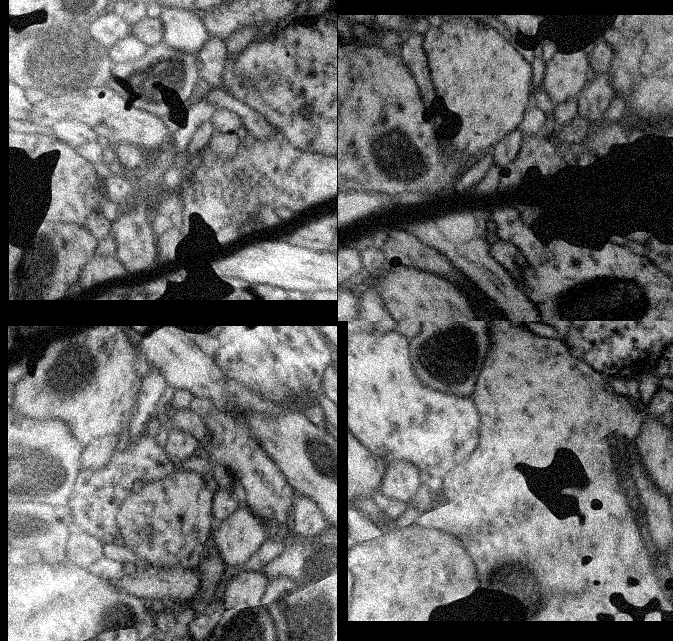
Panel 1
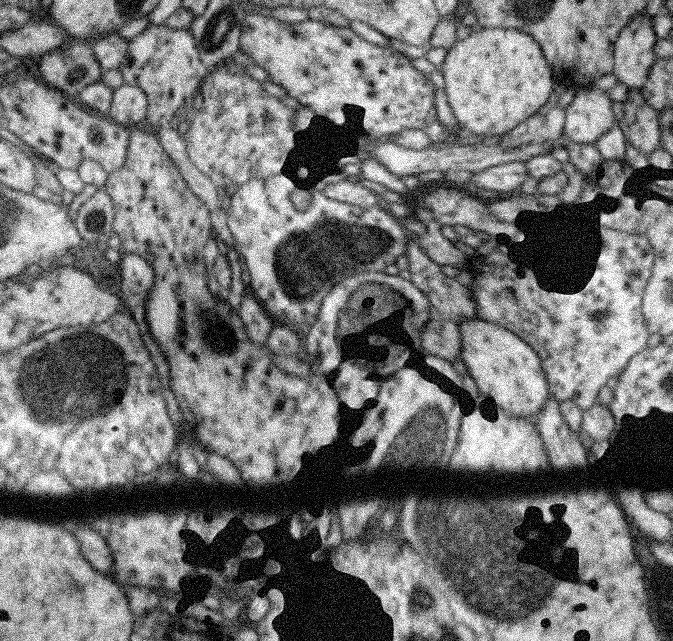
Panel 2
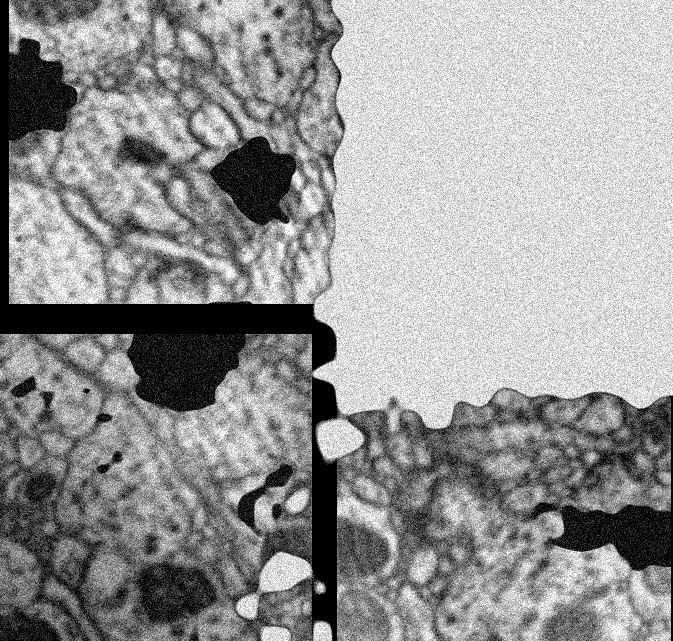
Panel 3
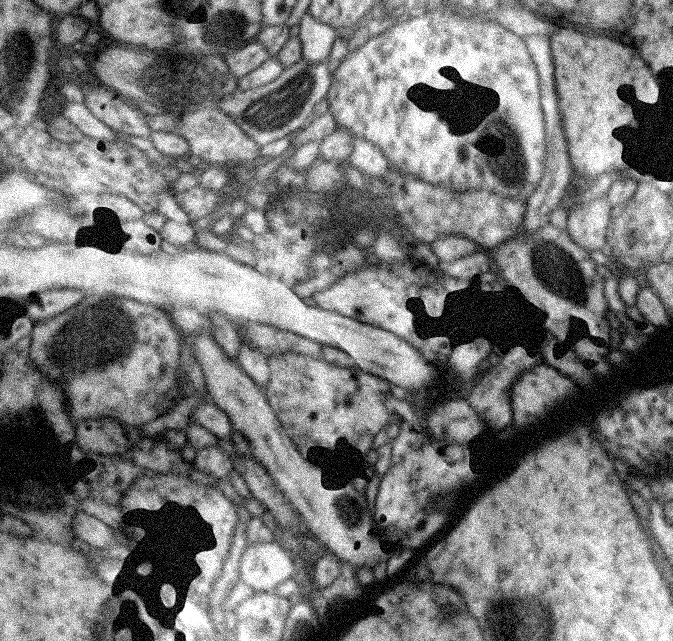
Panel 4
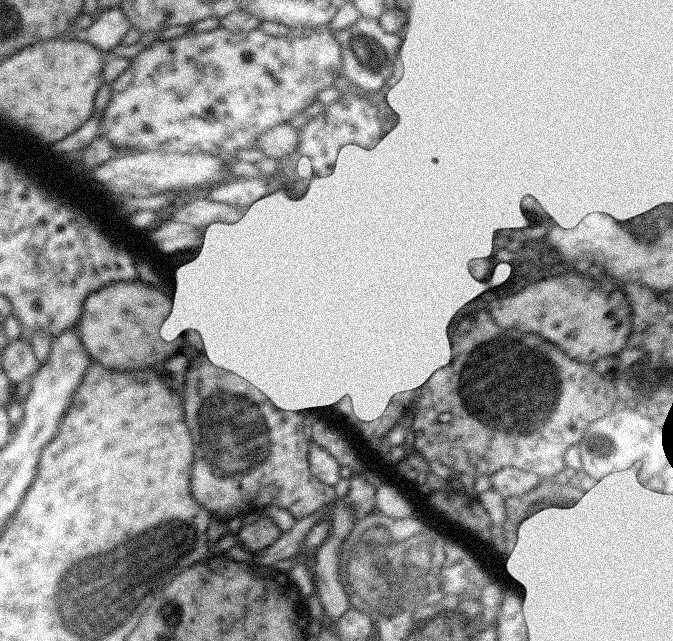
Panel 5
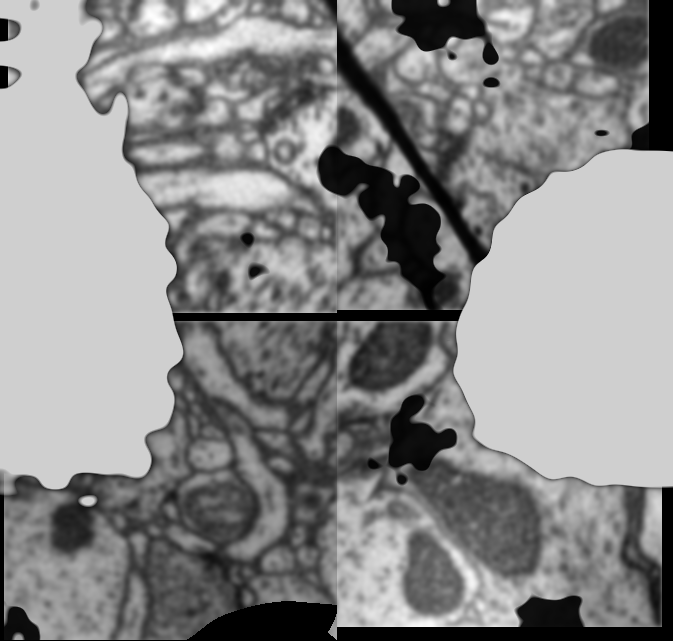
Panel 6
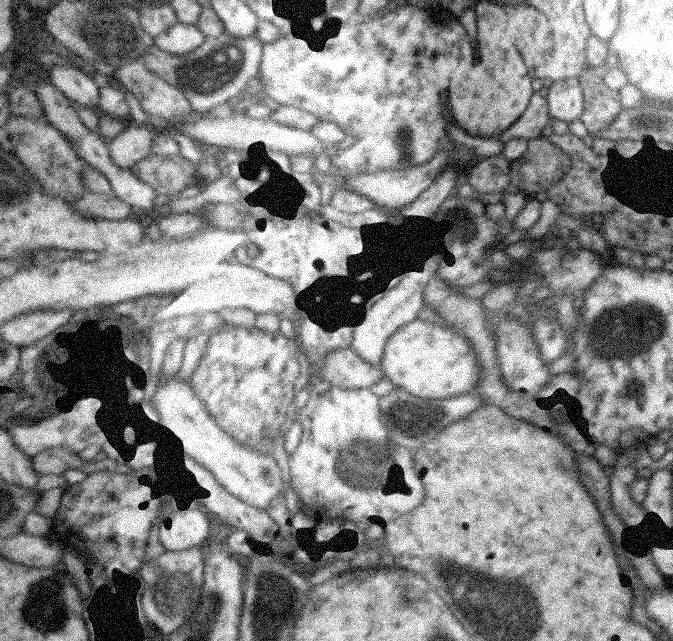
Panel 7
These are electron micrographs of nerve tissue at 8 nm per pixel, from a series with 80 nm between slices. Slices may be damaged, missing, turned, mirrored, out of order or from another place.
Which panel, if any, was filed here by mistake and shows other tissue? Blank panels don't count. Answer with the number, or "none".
none

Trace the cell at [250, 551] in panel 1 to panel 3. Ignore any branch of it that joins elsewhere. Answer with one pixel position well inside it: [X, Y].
[214, 128]

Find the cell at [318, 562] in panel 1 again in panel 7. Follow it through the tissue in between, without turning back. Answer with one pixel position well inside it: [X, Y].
[274, 596]

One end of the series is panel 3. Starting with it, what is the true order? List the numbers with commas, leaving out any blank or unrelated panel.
3, 2, 5, 6, 7, 4, 1

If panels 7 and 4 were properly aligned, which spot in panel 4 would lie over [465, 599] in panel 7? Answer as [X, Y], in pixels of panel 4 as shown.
[491, 619]

